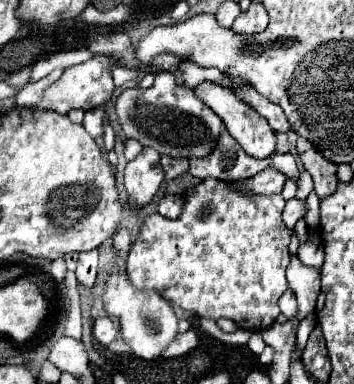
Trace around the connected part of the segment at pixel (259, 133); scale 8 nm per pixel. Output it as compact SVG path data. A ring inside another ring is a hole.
M201 82L193 88L195 96L205 104L209 106L223 122L225 122L225 128L229 130L229 134L241 144L241 148L249 154L249 156L255 156L255 158L267 158L275 152L275 132L271 130L271 126L267 124L267 120L263 116L259 116L249 104L241 102L239 98L235 98L235 94L215 82Z

